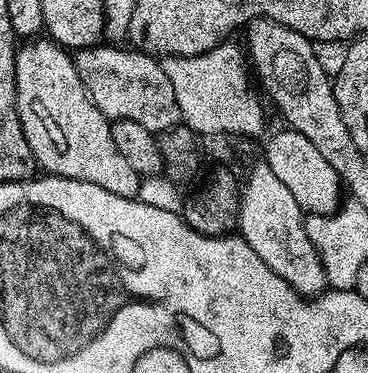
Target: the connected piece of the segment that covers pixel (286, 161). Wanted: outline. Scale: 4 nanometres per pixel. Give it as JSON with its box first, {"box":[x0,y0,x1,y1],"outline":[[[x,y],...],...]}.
{"box":[264,128,344,216],"outline":[[[282,128],[282,131],[267,144],[264,160],[271,166],[272,172],[280,178],[284,187],[292,192],[296,204],[301,206],[303,211],[314,216],[325,216],[333,214],[338,209],[344,187],[332,164],[328,164],[328,160],[324,160],[320,152],[316,152],[312,140],[304,140],[304,136],[300,136],[296,131]]]}

